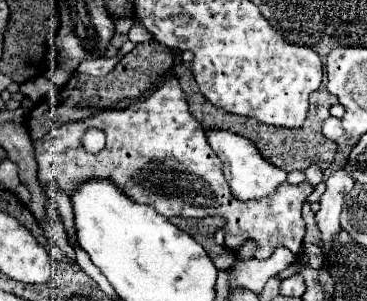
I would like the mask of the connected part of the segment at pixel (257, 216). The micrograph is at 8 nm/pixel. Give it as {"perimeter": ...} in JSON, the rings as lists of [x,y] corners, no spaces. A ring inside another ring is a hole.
{"perimeter":[[[175,77],[127,109],[105,109],[89,119],[65,123],[47,133],[43,139],[35,141],[35,159],[37,179],[43,189],[55,183],[71,197],[85,181],[109,179],[115,187],[121,187],[129,199],[153,207],[163,217],[201,219],[215,215],[225,219],[225,245],[231,251],[237,251],[245,239],[255,239],[257,259],[271,257],[279,245],[287,245],[287,249],[297,255],[303,253],[305,223],[301,219],[301,207],[313,191],[313,185],[307,181],[301,185],[283,183],[271,197],[249,203],[237,201],[229,191],[221,161],[209,147],[203,127],[187,109],[185,93]],[[87,127],[99,127],[107,135],[107,145],[97,155],[81,147],[81,131]]]}

